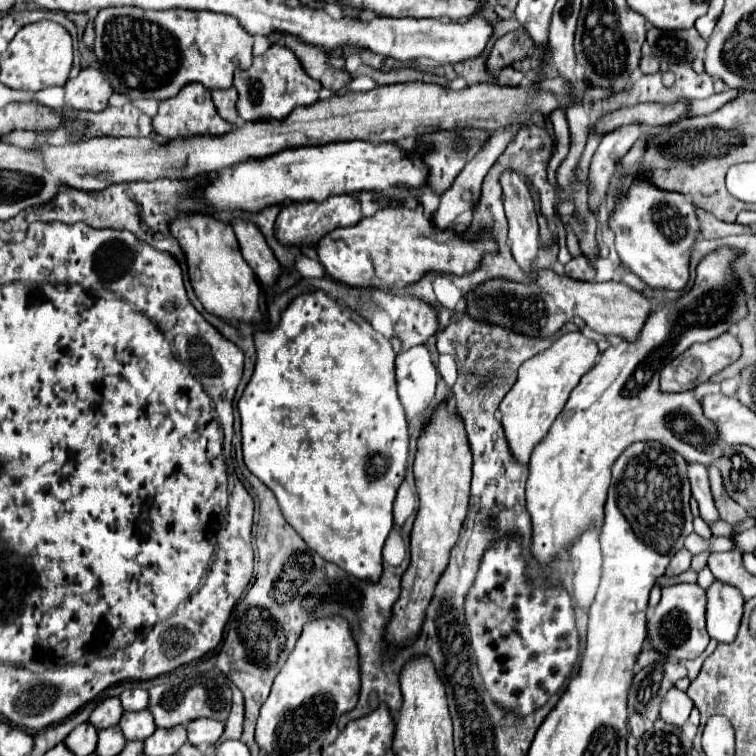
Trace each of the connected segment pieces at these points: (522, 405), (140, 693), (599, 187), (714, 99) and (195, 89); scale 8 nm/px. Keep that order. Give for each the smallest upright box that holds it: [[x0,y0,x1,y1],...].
[[498,331,598,463],[120,689,148,711],[588,125,640,213],[684,89,738,119],[152,83,234,141]]

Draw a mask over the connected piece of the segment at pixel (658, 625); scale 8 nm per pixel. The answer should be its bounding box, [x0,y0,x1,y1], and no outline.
[648,583,710,661]

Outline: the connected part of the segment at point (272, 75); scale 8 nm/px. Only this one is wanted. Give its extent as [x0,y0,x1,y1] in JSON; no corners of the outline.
[234,45,322,121]

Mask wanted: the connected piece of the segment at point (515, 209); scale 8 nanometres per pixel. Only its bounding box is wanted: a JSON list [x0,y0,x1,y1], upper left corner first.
[500,173,540,275]

